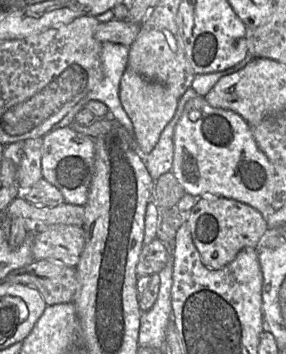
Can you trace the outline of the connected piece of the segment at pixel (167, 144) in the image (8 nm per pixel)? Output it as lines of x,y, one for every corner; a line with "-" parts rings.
189,88
179,98
173,118
161,132
153,150
147,154
145,166
153,181
156,181
162,174
171,172
174,155
173,135
175,126
184,111
186,103
197,95
192,88

